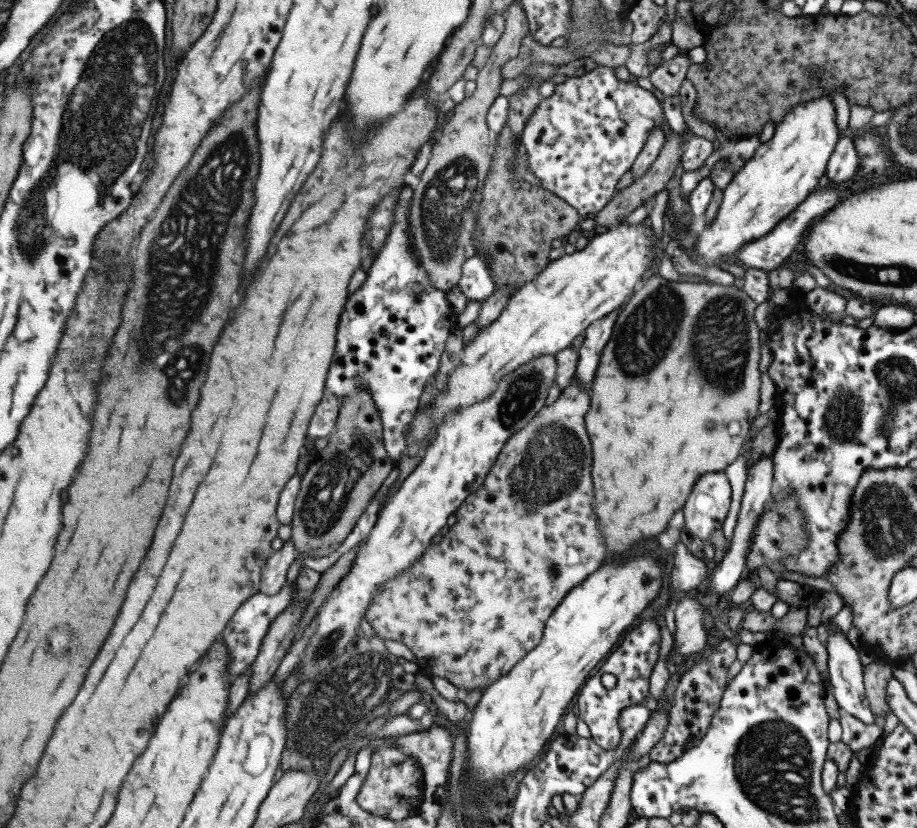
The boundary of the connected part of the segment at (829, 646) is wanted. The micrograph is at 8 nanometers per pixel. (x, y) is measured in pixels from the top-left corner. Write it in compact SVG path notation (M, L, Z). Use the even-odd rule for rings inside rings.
M829 623L825 625L825 632L827 632L827 637L825 638L824 647L827 652L827 673L829 673L827 684L832 688L839 710L847 712L847 714L857 718L865 725L873 723L875 716L870 711L864 695L862 665L859 661L858 650L847 641L844 634L837 632Z

